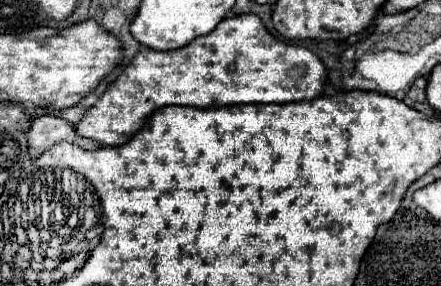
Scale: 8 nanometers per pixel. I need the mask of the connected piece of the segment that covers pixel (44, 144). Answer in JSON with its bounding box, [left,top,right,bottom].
[26,115,100,157]

